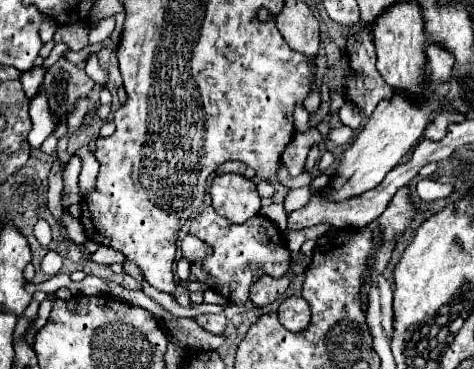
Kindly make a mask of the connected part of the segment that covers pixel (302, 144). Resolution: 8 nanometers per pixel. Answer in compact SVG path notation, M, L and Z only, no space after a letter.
M310 128L306 134L296 134L292 138L292 144L288 144L288 148L284 150L284 156L282 156L282 164L286 166L286 170L290 172L292 178L304 170L310 146L320 144L320 142L322 142L322 134L316 128Z

